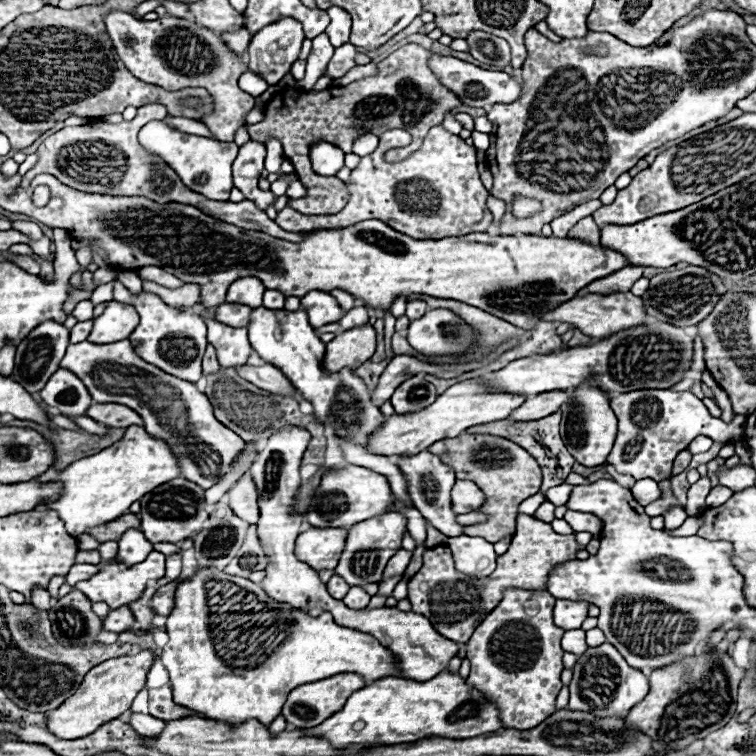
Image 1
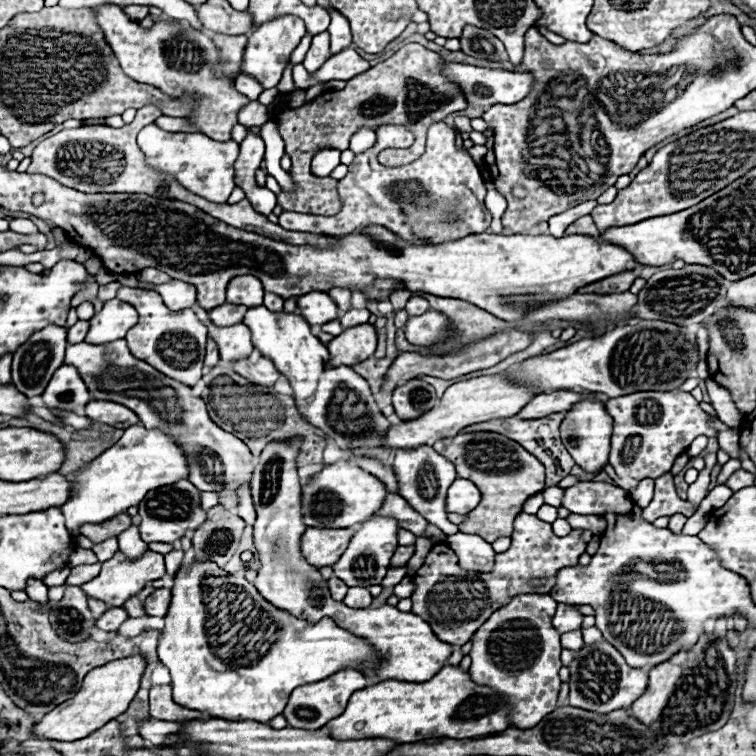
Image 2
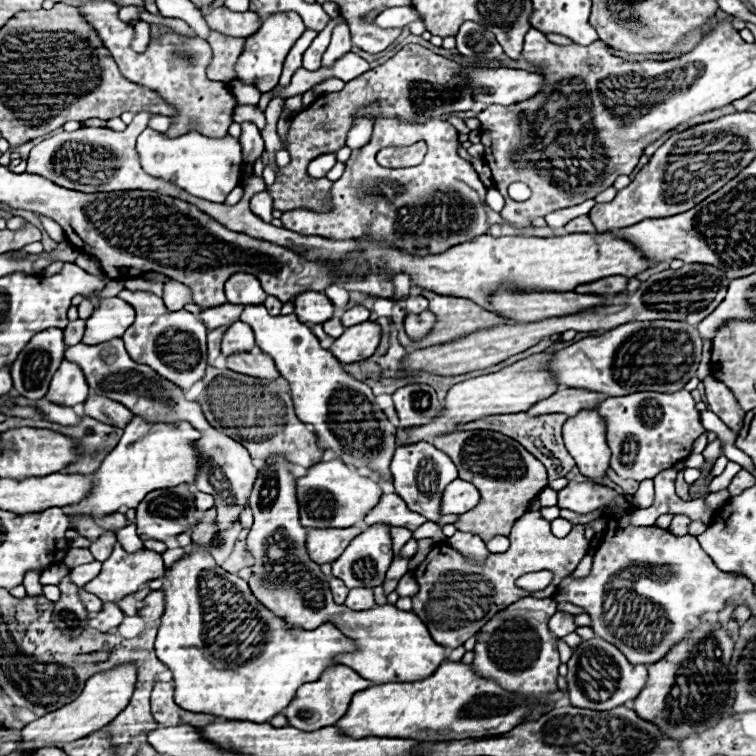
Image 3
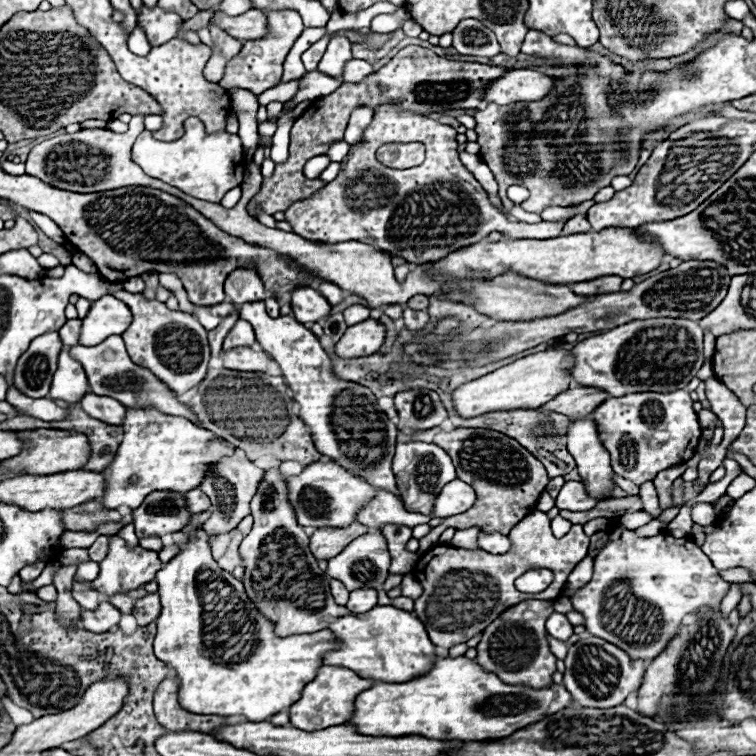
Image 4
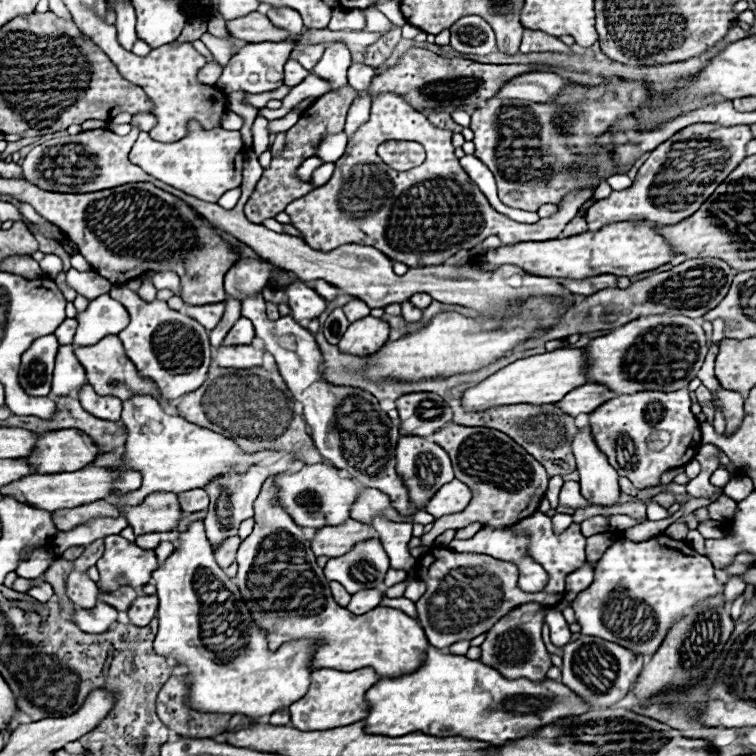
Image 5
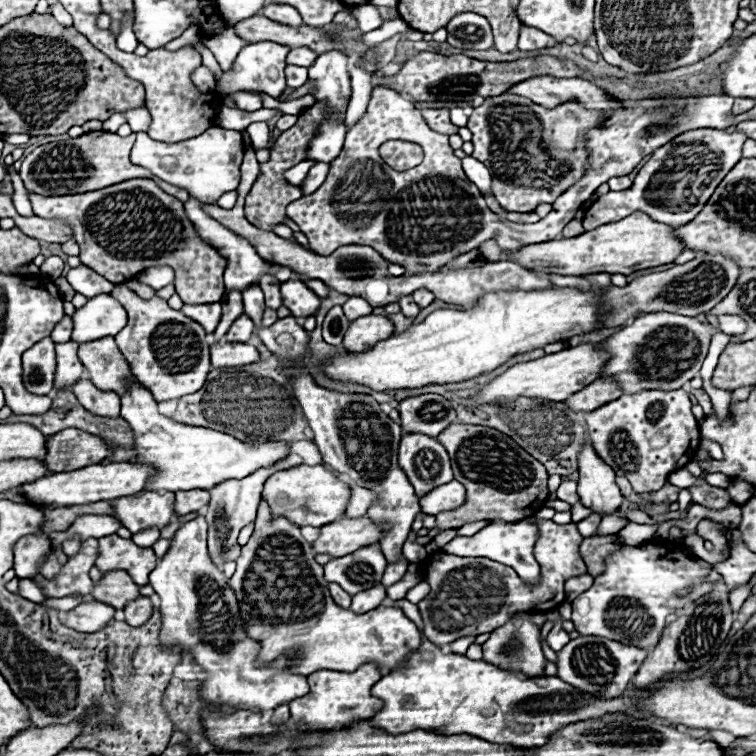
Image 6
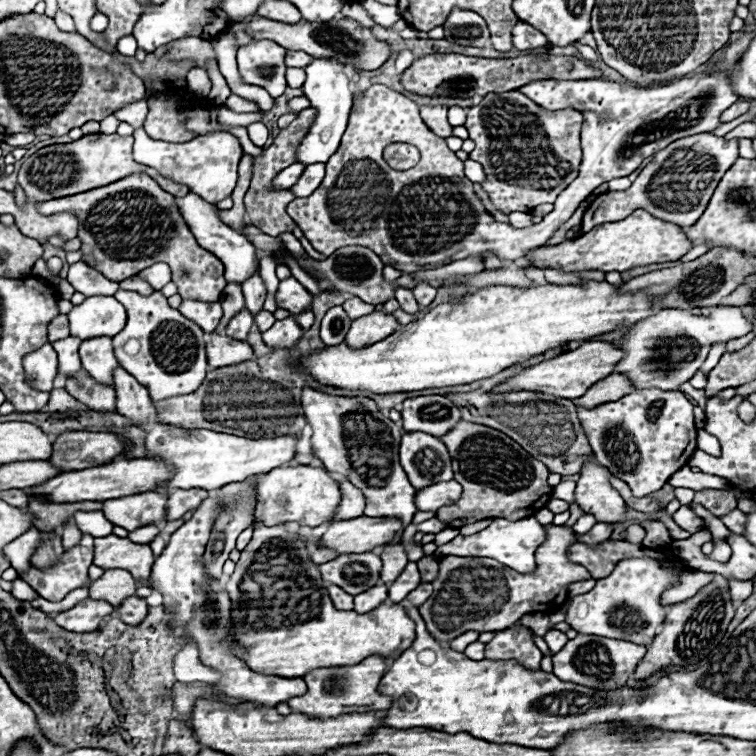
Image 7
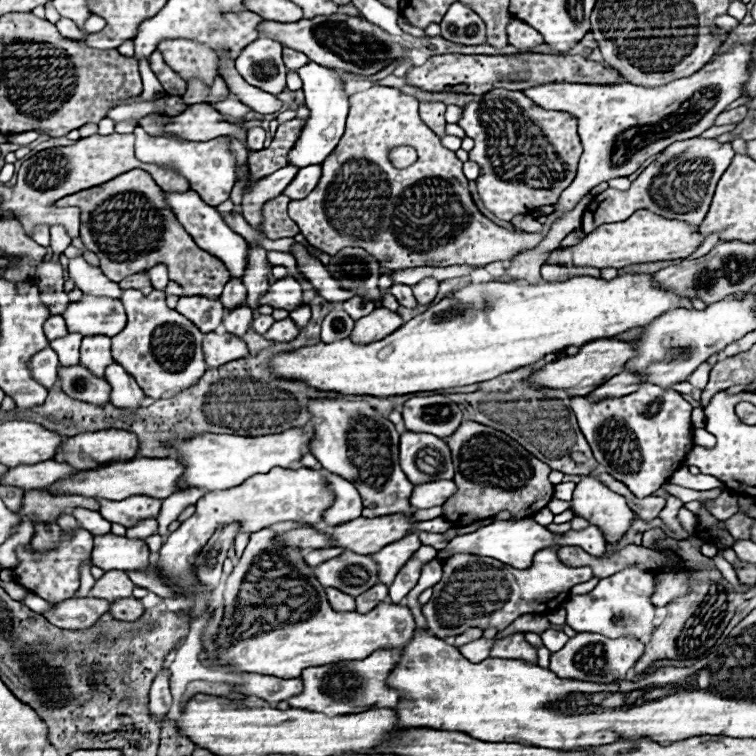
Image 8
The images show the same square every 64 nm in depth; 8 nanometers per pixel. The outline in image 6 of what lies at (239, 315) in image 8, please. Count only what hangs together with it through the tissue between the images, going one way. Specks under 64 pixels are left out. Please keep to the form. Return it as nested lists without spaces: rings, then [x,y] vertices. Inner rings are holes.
[[[242,314],[238,320],[234,320],[234,324],[230,326],[224,338],[230,342],[248,342],[252,336],[252,330],[254,330],[254,322],[246,314]]]

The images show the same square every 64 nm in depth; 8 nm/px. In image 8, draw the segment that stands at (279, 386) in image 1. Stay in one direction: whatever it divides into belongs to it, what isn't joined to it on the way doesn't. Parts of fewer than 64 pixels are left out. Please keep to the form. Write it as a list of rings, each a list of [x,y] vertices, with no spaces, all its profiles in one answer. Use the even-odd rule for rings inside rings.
[[[218,332],[204,334],[202,348],[204,348],[206,364],[210,368],[216,368],[216,366],[222,366],[226,362],[248,356],[246,344],[242,340],[238,340],[236,336],[230,336],[228,332],[224,332],[224,334],[218,334]]]

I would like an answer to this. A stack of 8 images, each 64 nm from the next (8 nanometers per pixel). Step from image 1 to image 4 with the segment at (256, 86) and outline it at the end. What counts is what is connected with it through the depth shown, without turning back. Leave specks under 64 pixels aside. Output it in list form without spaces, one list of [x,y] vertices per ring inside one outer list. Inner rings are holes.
[[[236,88],[230,92],[230,100],[232,100],[232,112],[240,120],[238,136],[242,138],[246,158],[250,160],[254,156],[254,150],[258,148],[258,128],[256,128],[258,102],[256,102],[256,94],[246,92],[242,88]]]

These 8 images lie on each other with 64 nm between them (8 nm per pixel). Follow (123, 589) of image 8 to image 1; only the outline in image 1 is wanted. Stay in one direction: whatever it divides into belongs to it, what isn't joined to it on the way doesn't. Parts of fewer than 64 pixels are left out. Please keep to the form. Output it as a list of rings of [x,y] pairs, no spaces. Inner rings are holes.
[[[142,596],[138,600],[134,600],[134,604],[128,604],[128,608],[132,610],[134,618],[138,622],[142,622],[144,630],[150,630],[152,628],[152,618],[156,616],[152,610],[150,610],[150,604],[148,604],[148,596]]]

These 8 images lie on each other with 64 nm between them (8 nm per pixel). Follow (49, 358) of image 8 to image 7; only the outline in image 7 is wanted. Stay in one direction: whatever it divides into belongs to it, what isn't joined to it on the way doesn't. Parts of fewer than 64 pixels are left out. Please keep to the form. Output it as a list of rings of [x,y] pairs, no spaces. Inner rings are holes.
[[[46,342],[42,348],[30,352],[24,358],[24,370],[26,370],[26,380],[42,390],[42,392],[50,392],[52,390],[52,382],[58,374],[58,358],[54,348],[50,346],[50,342]]]

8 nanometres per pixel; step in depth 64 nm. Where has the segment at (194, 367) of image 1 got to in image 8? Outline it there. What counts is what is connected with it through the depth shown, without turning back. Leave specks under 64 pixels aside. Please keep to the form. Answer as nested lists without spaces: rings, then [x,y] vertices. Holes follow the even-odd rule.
[[[124,290],[120,298],[126,306],[128,324],[126,328],[112,338],[112,356],[118,364],[130,372],[136,382],[144,388],[146,396],[154,400],[162,398],[170,390],[186,390],[194,386],[200,376],[206,372],[202,338],[204,334],[190,324],[182,314],[166,306],[164,292],[154,290],[144,296],[140,290]]]

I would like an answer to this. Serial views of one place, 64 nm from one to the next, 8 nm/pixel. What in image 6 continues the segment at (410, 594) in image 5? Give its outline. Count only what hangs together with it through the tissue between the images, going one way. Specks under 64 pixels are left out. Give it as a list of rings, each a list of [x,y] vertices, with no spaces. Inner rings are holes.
[[[420,582],[420,584],[416,584],[416,588],[412,592],[406,594],[406,600],[410,600],[412,604],[418,604],[420,600],[424,600],[428,596],[428,592],[430,592],[430,584]]]

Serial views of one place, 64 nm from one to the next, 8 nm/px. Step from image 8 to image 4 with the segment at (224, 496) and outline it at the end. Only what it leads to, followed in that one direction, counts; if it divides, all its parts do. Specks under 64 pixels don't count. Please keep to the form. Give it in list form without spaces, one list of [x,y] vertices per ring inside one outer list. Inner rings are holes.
[[[312,462],[312,464],[308,464],[300,476],[288,476],[286,478],[286,488],[290,488],[290,504],[294,504],[294,514],[298,516],[298,524],[314,526],[314,528],[326,528],[326,526],[344,528],[344,526],[352,524],[356,520],[356,512],[368,500],[372,500],[376,494],[374,486],[370,486],[368,482],[364,482],[358,476],[352,476],[348,470],[344,470],[342,466],[338,466],[334,462]],[[204,530],[190,534],[186,548],[164,564],[154,580],[158,582],[158,596],[162,600],[162,612],[156,620],[158,634],[154,640],[154,654],[178,672],[178,702],[182,708],[190,708],[190,712],[210,712],[218,716],[240,714],[250,722],[268,720],[298,700],[302,688],[314,680],[316,670],[322,666],[322,656],[338,646],[338,640],[330,630],[278,638],[274,634],[274,624],[262,618],[266,626],[260,628],[260,640],[254,640],[254,648],[252,640],[244,642],[246,646],[238,654],[248,658],[242,662],[222,660],[220,640],[214,638],[214,646],[208,642],[208,634],[216,630],[204,622],[204,598],[238,580],[214,562]]]

